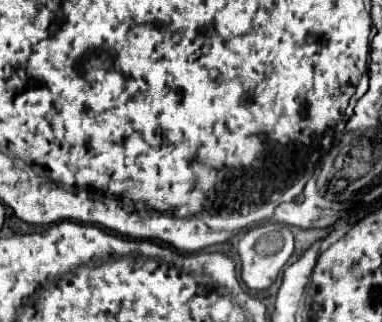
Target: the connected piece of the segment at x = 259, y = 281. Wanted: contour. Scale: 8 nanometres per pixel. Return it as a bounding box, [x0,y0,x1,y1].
[239,223,293,289]

